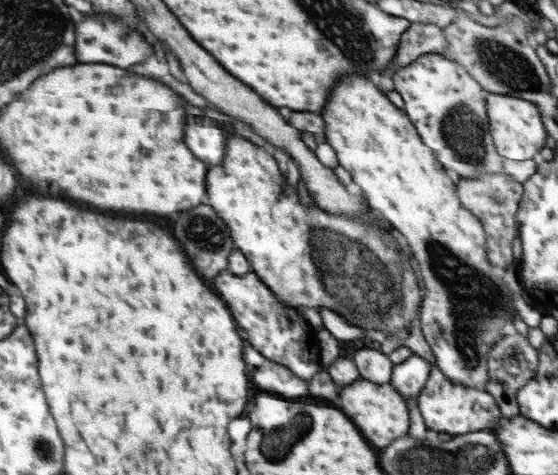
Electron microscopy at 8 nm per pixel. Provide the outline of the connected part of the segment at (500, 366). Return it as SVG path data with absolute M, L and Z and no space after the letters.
M521 334L504 335L494 347L491 348L490 358L488 359L488 373L490 380L486 386L486 392L491 393L499 406L499 410L504 418L514 418L521 414L522 409L516 404L516 392L518 388L526 386L530 378L535 378L538 374L538 353L530 342Z

